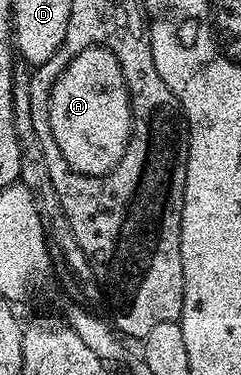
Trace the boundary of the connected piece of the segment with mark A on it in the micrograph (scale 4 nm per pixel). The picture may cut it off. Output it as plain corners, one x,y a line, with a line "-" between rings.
74,51
59,65
50,86
52,91
45,101
48,114
44,123
47,133
50,133
50,141
53,141
54,149
57,150
59,160
66,165
67,172
88,179
96,175
94,171
108,169
120,157
128,133
128,105
124,81
120,79
120,71
114,60
104,51

